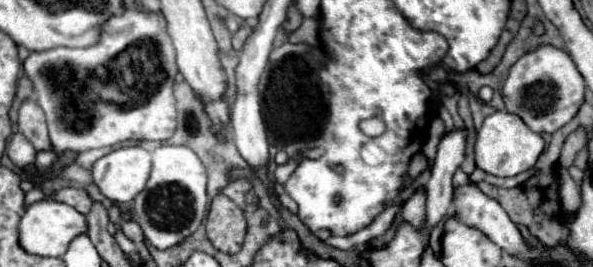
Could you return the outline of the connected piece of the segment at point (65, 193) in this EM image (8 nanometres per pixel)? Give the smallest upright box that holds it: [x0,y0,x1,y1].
[48,188,92,214]

